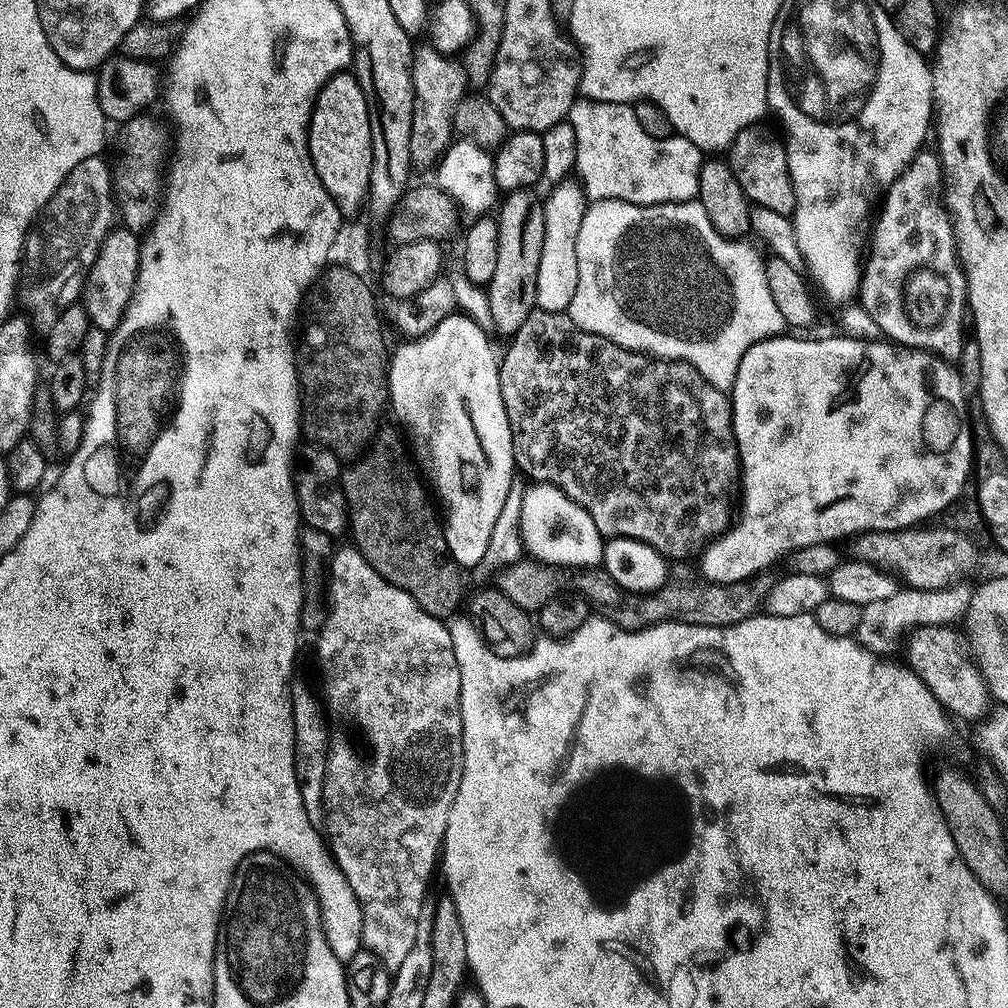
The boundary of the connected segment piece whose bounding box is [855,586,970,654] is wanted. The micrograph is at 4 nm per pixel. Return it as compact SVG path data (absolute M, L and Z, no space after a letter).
M953 586L942 590L922 590L921 588L905 587L898 590L890 598L882 602L870 602L862 607L862 622L858 622L858 630L855 639L861 647L873 654L886 654L882 652L892 652L896 648L896 643L903 638L904 632L911 633L913 630L924 629L929 626L952 626L957 622L963 621L968 611L968 601L970 599L969 589L964 586Z

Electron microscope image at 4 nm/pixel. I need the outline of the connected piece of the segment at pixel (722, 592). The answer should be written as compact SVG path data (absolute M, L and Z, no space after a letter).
M522 558L513 564L506 564L495 573L495 587L514 606L522 606L528 613L536 614L554 595L556 583L561 580L569 593L577 593L588 600L589 604L605 620L613 620L619 628L648 628L652 624L663 624L666 620L679 620L681 624L697 624L698 626L714 626L725 628L734 626L746 618L757 615L765 607L771 595L774 580L768 574L751 576L749 580L739 580L733 584L672 584L666 582L653 592L627 592L603 567L589 566L574 568L571 566L557 567L545 564L543 560Z

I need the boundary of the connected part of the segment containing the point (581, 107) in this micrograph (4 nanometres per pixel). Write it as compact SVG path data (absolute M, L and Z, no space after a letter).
M580 98L569 110L566 123L574 126L576 139L574 172L589 201L625 200L631 204L677 204L697 199L698 174L702 163L700 148L694 146L694 142L690 142L685 136L673 134L661 140L650 138L650 134L646 134L646 130L638 126L636 109L632 104Z

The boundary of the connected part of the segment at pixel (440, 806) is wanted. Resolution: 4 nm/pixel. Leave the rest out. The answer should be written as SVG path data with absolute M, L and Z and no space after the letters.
M354 546L348 548L337 547L330 557L326 568L326 615L324 624L320 627L316 648L320 651L320 660L324 663L324 680L328 683L328 696L336 704L341 704L358 723L364 727L364 732L372 736L372 757L363 760L348 744L340 744L328 753L328 769L324 779L324 817L328 832L326 838L330 843L332 857L336 859L338 867L344 871L344 877L350 882L350 890L364 905L364 926L362 936L364 948L377 956L381 963L389 970L402 966L406 954L414 947L418 938L420 921L424 908L424 895L428 892L428 883L432 880L432 871L437 871L438 857L442 852L446 822L450 822L450 806L454 806L454 794L458 794L458 786L462 782L464 769L464 747L462 746L462 710L460 709L460 695L462 694L462 678L458 658L454 658L454 642L450 642L449 625L441 617L426 614L406 590L398 590L386 578L382 578L366 562L366 558Z

